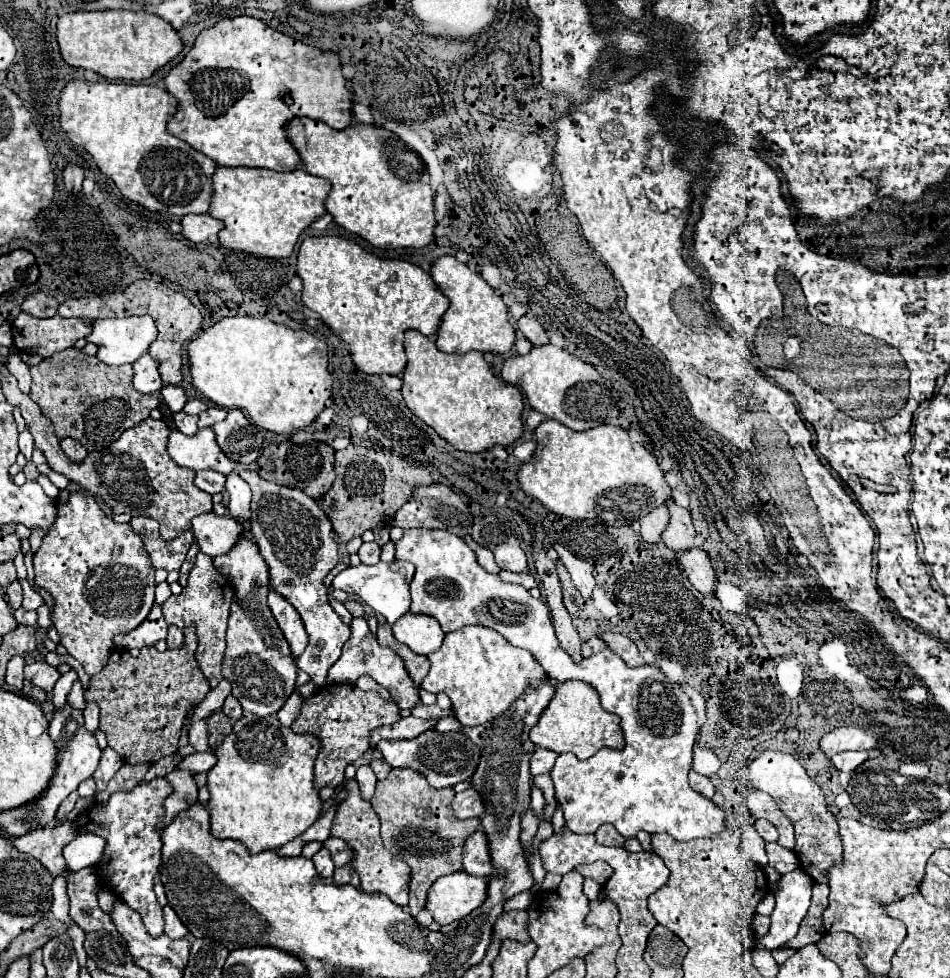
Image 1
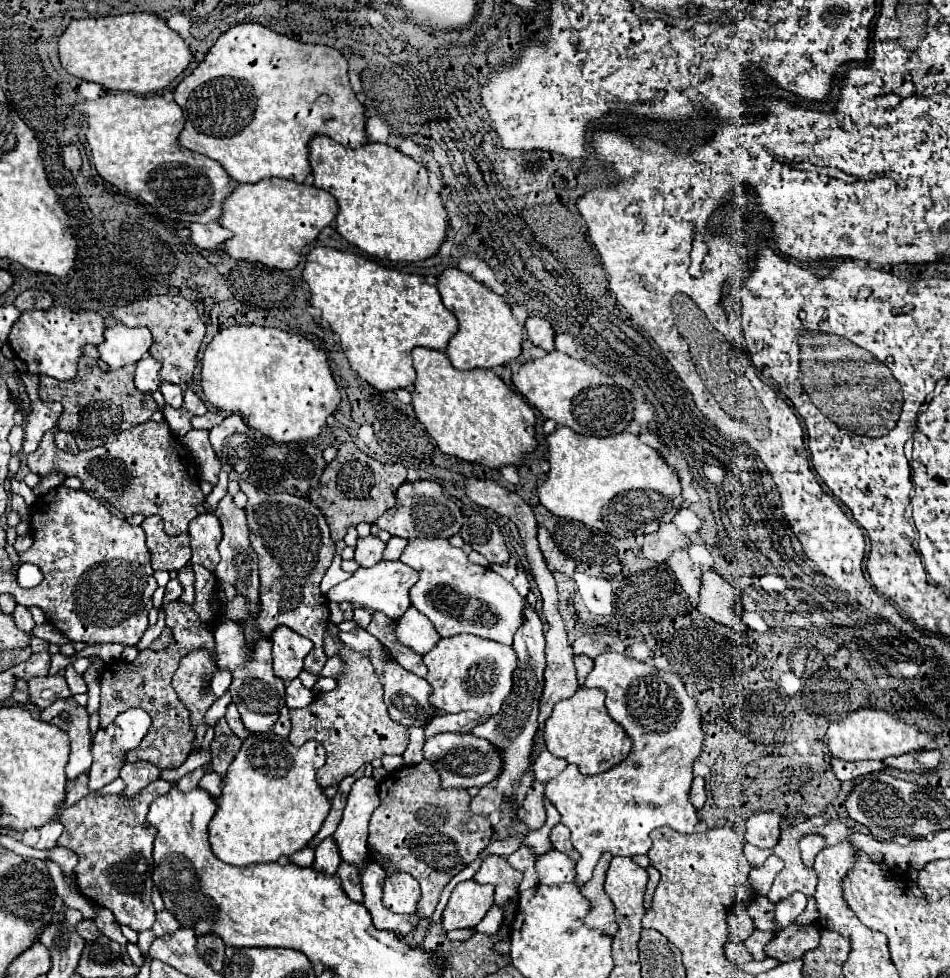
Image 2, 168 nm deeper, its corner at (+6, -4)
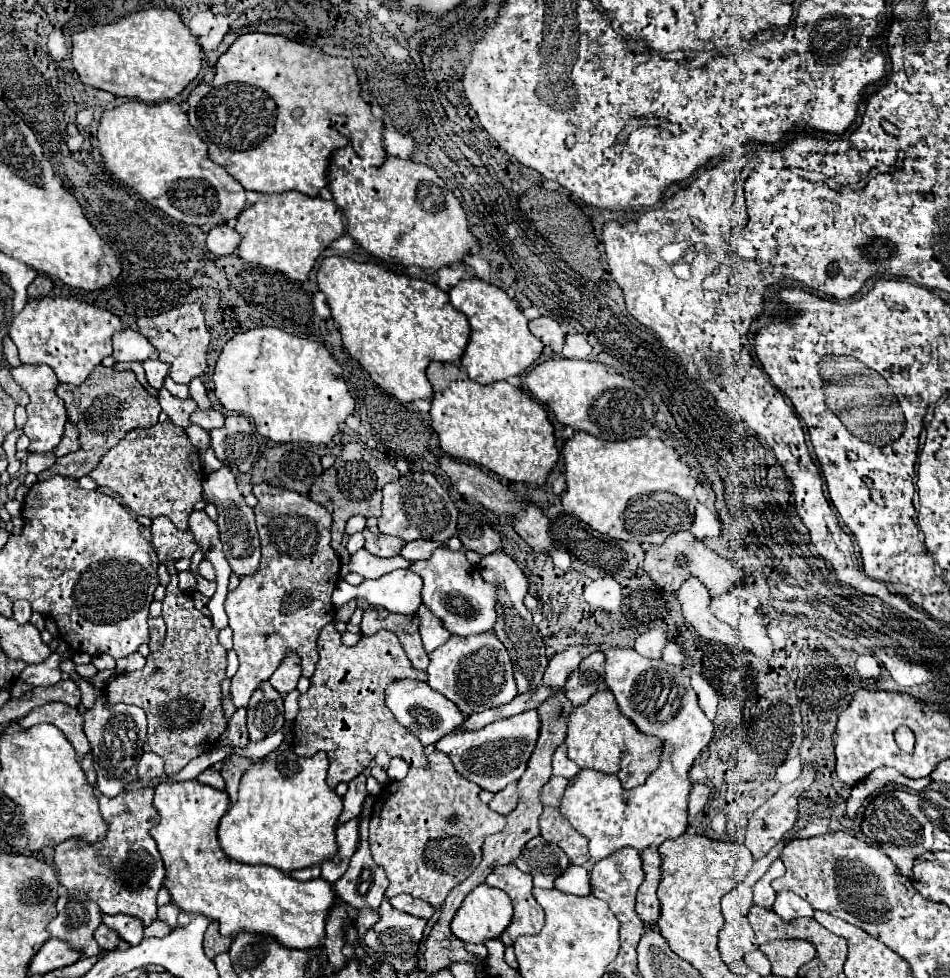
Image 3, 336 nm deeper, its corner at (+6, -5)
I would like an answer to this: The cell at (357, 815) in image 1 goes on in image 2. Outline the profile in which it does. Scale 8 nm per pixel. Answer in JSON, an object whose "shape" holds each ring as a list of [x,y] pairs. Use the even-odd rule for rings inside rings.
{"shape":[[[369,849],[369,857],[385,869],[383,883],[383,905],[393,913],[415,913],[419,901],[419,883],[409,873],[399,873],[389,865],[385,857],[379,857],[373,849]]]}

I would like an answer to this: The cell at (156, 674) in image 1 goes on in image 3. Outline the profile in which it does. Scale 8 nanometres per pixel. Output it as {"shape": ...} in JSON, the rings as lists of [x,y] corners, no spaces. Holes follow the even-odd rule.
{"shape":[[[177,560],[165,562],[169,574],[171,574],[171,582],[167,584],[167,594],[163,600],[163,620],[167,622],[167,638],[165,644],[159,652],[151,652],[147,656],[147,664],[141,670],[129,672],[129,674],[117,674],[105,688],[105,696],[111,704],[115,702],[125,702],[125,704],[135,704],[139,708],[145,710],[147,714],[147,740],[143,744],[145,752],[155,752],[165,760],[165,774],[173,776],[177,772],[181,772],[189,760],[201,756],[207,752],[207,748],[211,750],[217,742],[217,738],[225,732],[227,728],[227,718],[225,712],[221,708],[221,682],[227,678],[225,676],[225,668],[227,668],[227,650],[219,644],[217,636],[219,630],[213,626],[213,622],[203,616],[195,604],[193,598],[185,592],[181,592],[179,588],[179,572],[175,568]]]}

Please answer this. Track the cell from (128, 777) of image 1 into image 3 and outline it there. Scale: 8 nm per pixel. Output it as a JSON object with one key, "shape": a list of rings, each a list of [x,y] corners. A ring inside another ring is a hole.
{"shape":[[[145,752],[143,758],[139,760],[139,778],[141,780],[153,780],[163,776],[163,758],[153,754],[153,752]]]}

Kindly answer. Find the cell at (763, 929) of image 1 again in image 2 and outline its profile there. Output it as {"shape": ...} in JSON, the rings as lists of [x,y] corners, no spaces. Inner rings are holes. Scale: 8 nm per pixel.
{"shape":[[[755,929],[755,931],[751,933],[751,937],[745,941],[745,947],[747,947],[747,951],[753,955],[753,959],[765,959],[763,947],[765,947],[771,939],[773,939],[773,933]]]}

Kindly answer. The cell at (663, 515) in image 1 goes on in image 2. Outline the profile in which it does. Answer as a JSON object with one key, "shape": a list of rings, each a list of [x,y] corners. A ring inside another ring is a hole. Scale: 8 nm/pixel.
{"shape":[[[663,523],[663,525],[659,525],[659,529],[655,533],[645,535],[641,549],[647,559],[663,563],[663,561],[667,561],[671,551],[687,549],[689,543],[691,541],[673,523]]]}

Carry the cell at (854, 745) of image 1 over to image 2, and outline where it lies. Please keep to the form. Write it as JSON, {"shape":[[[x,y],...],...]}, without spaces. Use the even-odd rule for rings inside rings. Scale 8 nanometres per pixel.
{"shape":[[[861,707],[861,709],[853,711],[847,719],[835,721],[829,725],[825,745],[829,747],[833,757],[843,759],[843,761],[863,761],[863,759],[883,761],[885,757],[891,757],[891,755],[903,755],[903,753],[909,753],[915,749],[933,747],[933,735],[903,723],[901,719],[897,719],[895,715],[891,715],[887,711]]]}

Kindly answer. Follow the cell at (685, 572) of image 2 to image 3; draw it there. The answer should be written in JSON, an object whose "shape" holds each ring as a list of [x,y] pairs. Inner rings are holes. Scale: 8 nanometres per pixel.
{"shape":[[[687,578],[687,582],[679,588],[677,592],[677,598],[683,606],[683,616],[685,620],[697,630],[697,634],[705,640],[705,642],[711,642],[711,644],[725,644],[725,646],[731,646],[735,648],[739,654],[747,652],[737,636],[737,632],[721,622],[709,608],[709,592],[703,584],[697,582],[697,578]]]}

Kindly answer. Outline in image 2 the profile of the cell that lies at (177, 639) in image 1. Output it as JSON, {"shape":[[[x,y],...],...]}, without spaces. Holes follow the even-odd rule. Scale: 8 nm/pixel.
{"shape":[[[165,627],[163,633],[151,643],[151,649],[153,649],[153,651],[163,651],[171,641],[173,641],[173,635],[171,635],[171,631]]]}

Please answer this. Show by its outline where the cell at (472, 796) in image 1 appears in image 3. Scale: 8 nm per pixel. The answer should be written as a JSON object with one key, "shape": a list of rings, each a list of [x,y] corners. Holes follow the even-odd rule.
{"shape":[[[511,784],[507,788],[503,788],[501,792],[497,792],[489,804],[491,810],[499,812],[499,814],[509,814],[511,810],[515,810],[517,806],[517,798],[519,798],[519,792],[517,792],[517,784]]]}

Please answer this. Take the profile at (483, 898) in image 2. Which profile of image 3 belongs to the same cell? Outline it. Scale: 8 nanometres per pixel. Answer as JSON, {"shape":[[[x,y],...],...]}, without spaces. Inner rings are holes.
{"shape":[[[481,884],[475,890],[471,890],[467,894],[467,898],[463,900],[461,908],[457,910],[457,914],[451,922],[451,930],[463,942],[483,944],[491,938],[499,938],[503,934],[503,930],[509,926],[511,918],[513,918],[513,906],[511,906],[509,896],[499,888],[491,888],[487,884]]]}

